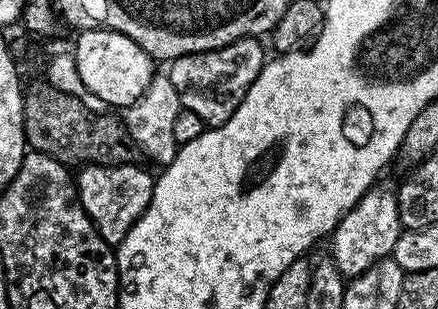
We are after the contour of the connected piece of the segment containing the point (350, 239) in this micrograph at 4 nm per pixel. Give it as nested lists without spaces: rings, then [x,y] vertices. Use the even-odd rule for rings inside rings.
[[[373,187],[362,195],[362,199],[351,209],[330,234],[332,240],[331,260],[337,273],[351,279],[362,275],[376,261],[391,257],[395,243],[402,232],[400,203],[395,192]]]

